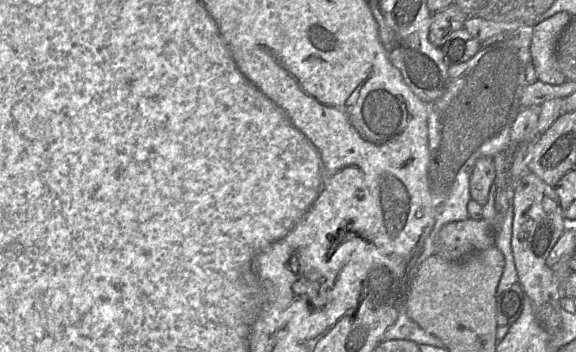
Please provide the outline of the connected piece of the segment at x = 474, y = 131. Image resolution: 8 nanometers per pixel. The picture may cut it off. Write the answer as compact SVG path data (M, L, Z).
M521 27L517 37L483 47L470 60L449 66L449 82L444 95L429 105L428 113L428 183L433 199L435 225L424 241L422 250L411 261L420 264L428 257L436 254L438 233L450 222L463 221L469 218L467 204L471 200L470 178L476 161L482 157L494 158L498 153L512 150L511 128L521 112L521 97L526 82L526 67L532 62L531 42L533 27Z

